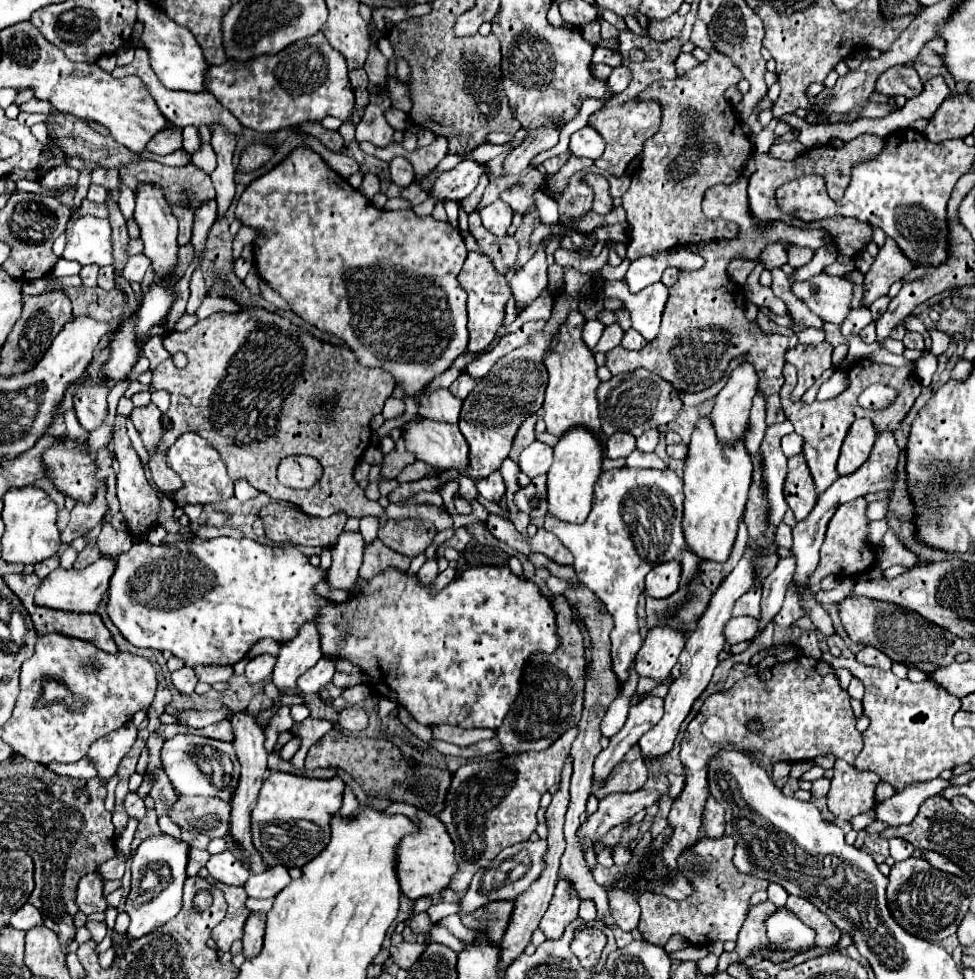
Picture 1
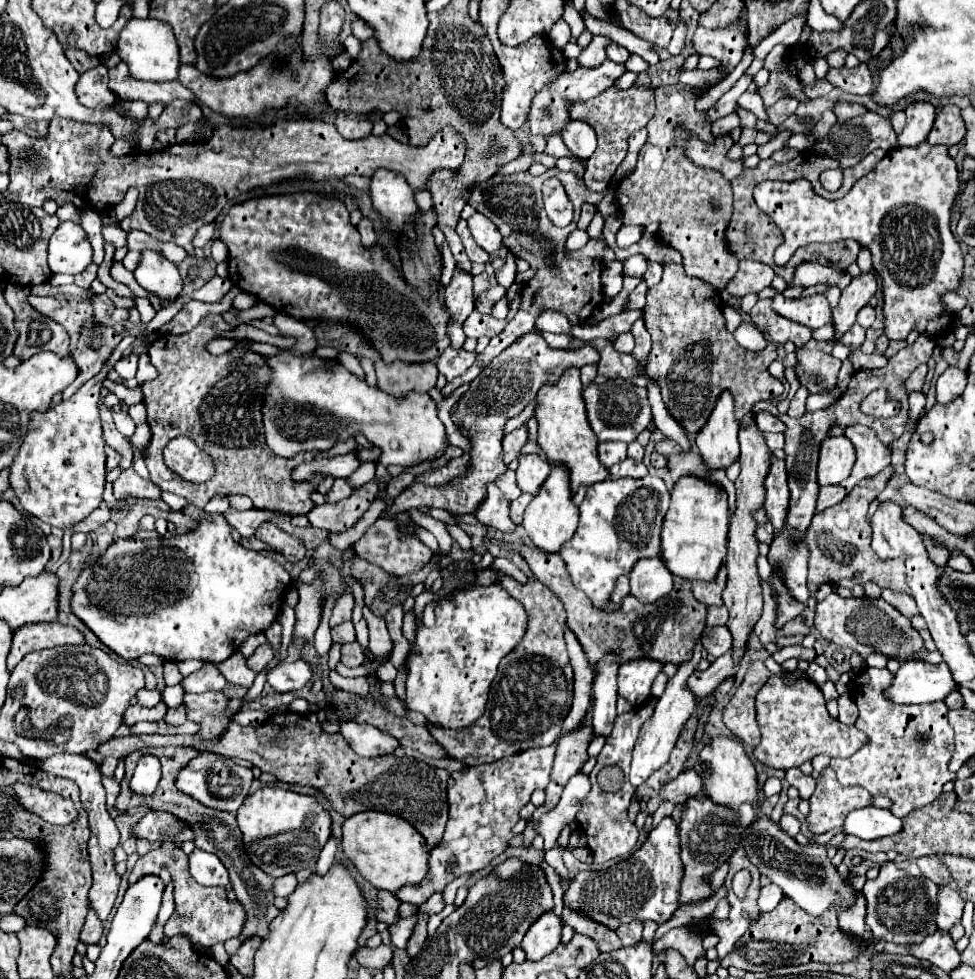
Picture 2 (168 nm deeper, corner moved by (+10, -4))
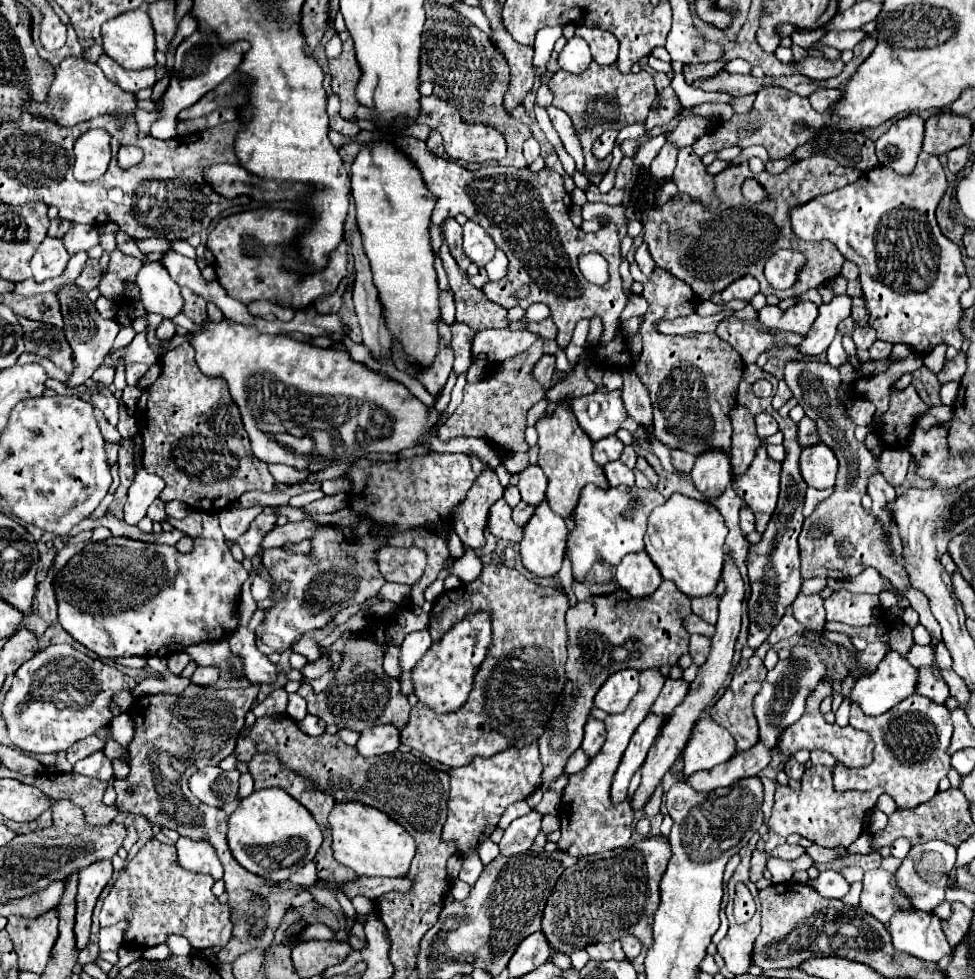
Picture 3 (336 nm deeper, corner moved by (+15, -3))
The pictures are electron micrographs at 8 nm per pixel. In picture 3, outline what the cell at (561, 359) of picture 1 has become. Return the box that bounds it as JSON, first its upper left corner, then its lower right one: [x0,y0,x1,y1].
[536,400,608,518]

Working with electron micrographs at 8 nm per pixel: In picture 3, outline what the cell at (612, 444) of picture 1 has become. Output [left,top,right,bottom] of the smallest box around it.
[594,436,624,466]

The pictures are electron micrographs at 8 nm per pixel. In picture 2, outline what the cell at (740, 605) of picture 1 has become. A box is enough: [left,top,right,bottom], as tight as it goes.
[707,607,729,627]

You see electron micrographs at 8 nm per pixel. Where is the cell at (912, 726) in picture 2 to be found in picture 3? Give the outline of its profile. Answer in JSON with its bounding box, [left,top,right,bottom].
[832,694,952,810]

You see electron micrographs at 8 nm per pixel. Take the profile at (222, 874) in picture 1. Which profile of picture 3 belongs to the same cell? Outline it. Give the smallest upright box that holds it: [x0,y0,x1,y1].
[178,838,222,880]

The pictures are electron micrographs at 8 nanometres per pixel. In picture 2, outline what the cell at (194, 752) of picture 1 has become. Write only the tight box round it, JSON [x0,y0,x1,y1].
[175,753,253,813]

